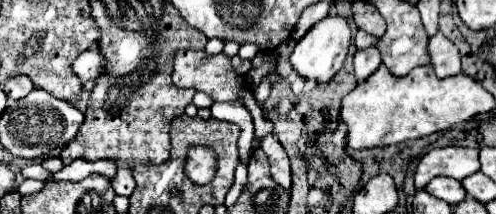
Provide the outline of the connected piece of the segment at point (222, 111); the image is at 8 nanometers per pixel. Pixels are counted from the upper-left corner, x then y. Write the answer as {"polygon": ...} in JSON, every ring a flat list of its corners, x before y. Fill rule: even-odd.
{"polygon":[[216,102,212,108,212,116,222,120,222,122,234,122,242,128,240,134,240,162,248,162,250,152,252,152,252,140,254,140,254,122,248,112,248,108,242,102]]}

